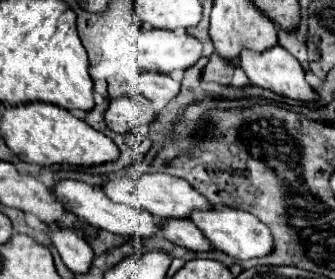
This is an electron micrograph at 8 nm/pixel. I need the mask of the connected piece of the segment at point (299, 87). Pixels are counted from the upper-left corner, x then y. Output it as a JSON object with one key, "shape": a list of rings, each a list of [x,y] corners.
{"shape":[[[282,46],[268,52],[242,52],[240,66],[252,84],[272,90],[284,98],[298,102],[318,102],[316,90],[304,80],[304,68]]]}

